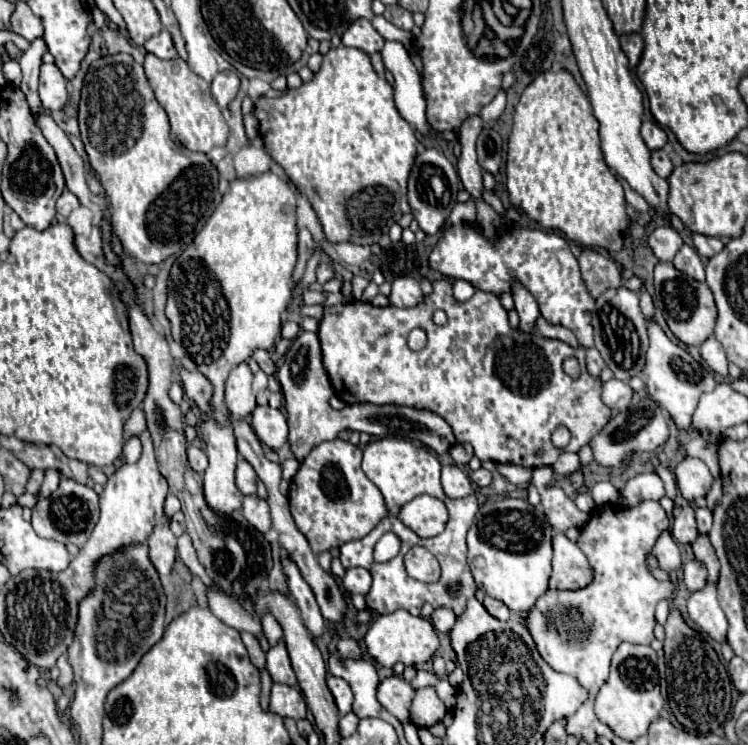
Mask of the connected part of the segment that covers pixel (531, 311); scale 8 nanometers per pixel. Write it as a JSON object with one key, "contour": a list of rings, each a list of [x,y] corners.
{"contour":[[[514,283],[512,287],[512,297],[516,303],[516,311],[520,315],[520,331],[522,333],[534,333],[536,321],[540,317],[536,299],[530,295],[528,289],[524,289],[520,283]]]}

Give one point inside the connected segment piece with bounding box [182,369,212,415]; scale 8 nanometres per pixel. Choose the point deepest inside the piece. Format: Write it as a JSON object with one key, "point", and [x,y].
{"point":[197,387]}

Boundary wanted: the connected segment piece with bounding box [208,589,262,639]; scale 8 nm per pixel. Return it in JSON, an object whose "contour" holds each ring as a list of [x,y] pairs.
{"contour":[[[208,589],[208,603],[210,603],[210,611],[220,621],[224,621],[226,625],[230,625],[230,627],[234,627],[238,631],[248,631],[256,639],[260,639],[260,635],[262,635],[260,619],[256,619],[252,613],[248,613],[244,609],[244,605],[240,605],[232,597],[222,595],[222,593],[216,593],[212,589]]]}

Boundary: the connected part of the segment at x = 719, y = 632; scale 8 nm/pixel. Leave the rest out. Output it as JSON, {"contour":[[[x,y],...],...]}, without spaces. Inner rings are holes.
{"contour":[[[708,583],[706,589],[692,593],[692,597],[688,599],[688,615],[712,639],[716,639],[718,643],[726,641],[728,621],[716,599],[716,583]]]}

